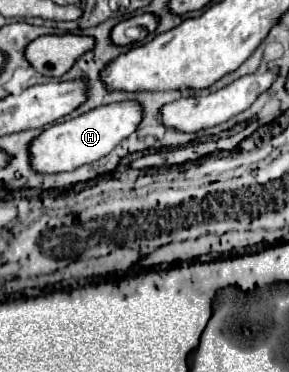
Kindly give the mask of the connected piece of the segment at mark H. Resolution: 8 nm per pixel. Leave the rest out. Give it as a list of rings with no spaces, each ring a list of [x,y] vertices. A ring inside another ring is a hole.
[[[119,101],[111,105],[101,105],[85,115],[57,123],[45,129],[31,143],[33,169],[39,173],[61,173],[93,163],[111,153],[123,139],[127,139],[139,127],[141,121],[143,121],[143,107],[139,101]]]

